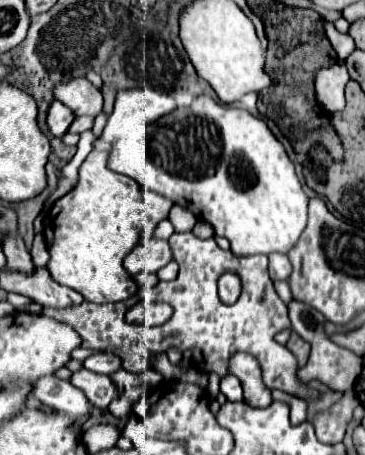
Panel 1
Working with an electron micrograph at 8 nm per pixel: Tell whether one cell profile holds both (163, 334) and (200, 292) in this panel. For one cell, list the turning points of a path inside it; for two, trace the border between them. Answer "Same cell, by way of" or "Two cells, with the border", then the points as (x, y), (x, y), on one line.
Same cell, by way of (180, 312)

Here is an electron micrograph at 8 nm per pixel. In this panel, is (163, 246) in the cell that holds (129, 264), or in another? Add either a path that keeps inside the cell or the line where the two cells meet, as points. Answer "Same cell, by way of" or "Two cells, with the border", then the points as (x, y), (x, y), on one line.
Same cell, by way of (149, 256)

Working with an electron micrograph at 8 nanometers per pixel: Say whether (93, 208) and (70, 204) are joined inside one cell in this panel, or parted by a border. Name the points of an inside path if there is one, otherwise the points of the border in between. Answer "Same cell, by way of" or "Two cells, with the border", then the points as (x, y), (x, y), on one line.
Same cell, by way of (81, 206)

